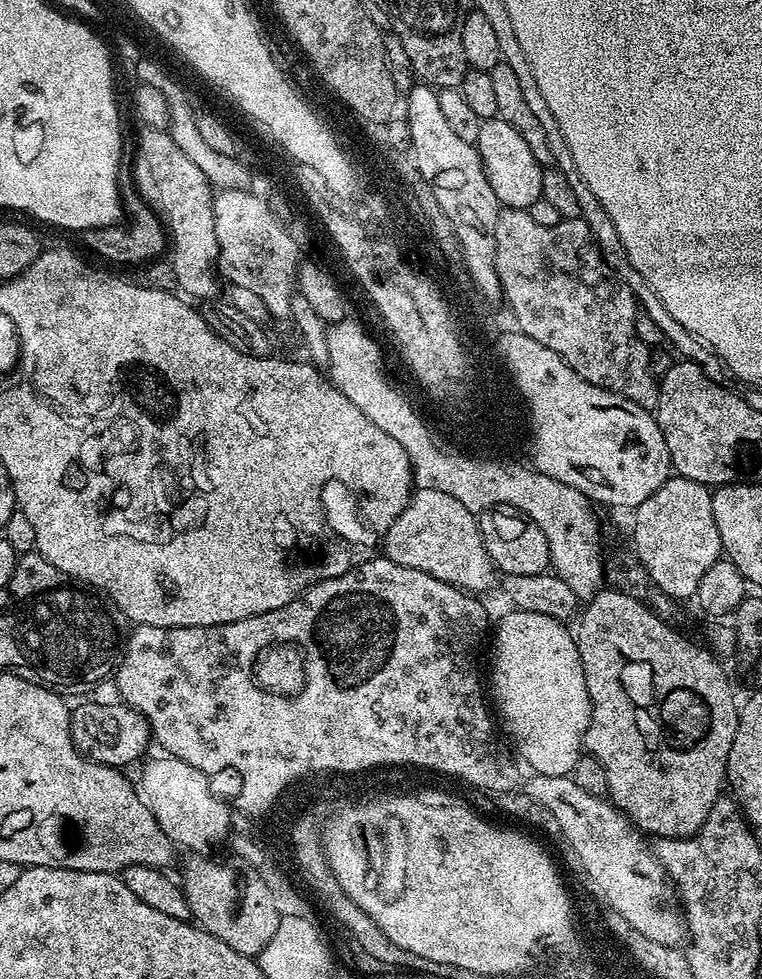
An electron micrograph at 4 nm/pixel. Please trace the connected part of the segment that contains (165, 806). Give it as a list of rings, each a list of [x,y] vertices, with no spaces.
[[[160,754],[157,760],[152,760],[144,768],[144,773],[138,779],[138,788],[144,797],[144,803],[154,814],[158,826],[172,839],[173,845],[181,849],[189,848],[192,854],[208,854],[211,848],[216,848],[220,843],[225,843],[229,835],[228,808],[212,793],[212,783],[208,775],[202,770],[194,770],[194,766],[182,762],[178,758],[167,754]]]

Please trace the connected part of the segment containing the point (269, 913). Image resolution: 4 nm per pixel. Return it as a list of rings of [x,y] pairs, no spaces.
[[[192,858],[184,868],[182,887],[186,902],[192,911],[192,920],[210,934],[214,934],[214,938],[226,942],[230,950],[238,950],[238,954],[243,956],[259,957],[260,952],[274,936],[274,932],[278,930],[281,918],[277,907],[274,906],[269,887],[243,862],[231,864],[230,861],[224,860],[219,864],[216,860],[208,859],[212,858]]]

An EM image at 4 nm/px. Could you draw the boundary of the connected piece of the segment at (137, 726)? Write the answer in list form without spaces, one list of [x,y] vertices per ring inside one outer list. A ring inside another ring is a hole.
[[[123,702],[116,704],[80,704],[77,708],[73,707],[70,712],[70,738],[74,746],[83,756],[88,759],[105,764],[111,768],[127,769],[127,764],[138,759],[144,751],[147,750],[148,744],[153,743],[152,728],[148,724],[148,719],[141,714],[136,708],[131,708]]]

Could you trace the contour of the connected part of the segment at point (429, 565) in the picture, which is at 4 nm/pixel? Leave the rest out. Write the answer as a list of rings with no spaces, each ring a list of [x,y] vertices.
[[[416,488],[414,495],[405,509],[398,514],[382,539],[383,555],[389,560],[398,562],[398,566],[410,566],[422,570],[426,574],[434,574],[434,578],[442,578],[442,582],[462,588],[469,594],[484,594],[488,587],[498,580],[498,572],[484,545],[477,517],[458,498],[450,494],[442,494],[442,490],[433,488]]]

